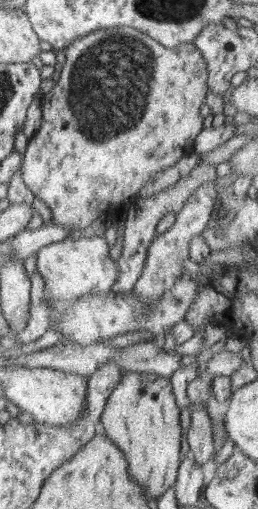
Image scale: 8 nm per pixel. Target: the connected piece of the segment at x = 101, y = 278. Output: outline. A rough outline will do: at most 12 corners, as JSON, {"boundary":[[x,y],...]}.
{"boundary":[[106,237],[48,243],[36,253],[46,294],[71,308],[117,279]]}

